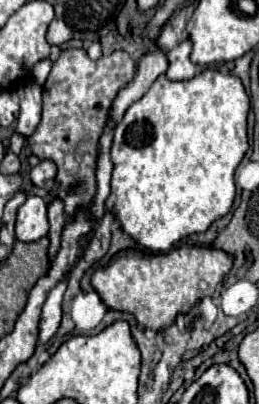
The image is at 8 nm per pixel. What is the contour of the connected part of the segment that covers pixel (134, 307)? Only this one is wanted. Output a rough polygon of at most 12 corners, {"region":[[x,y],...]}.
{"region":[[221,249],[119,257],[91,283],[109,309],[159,331],[213,295]]}

